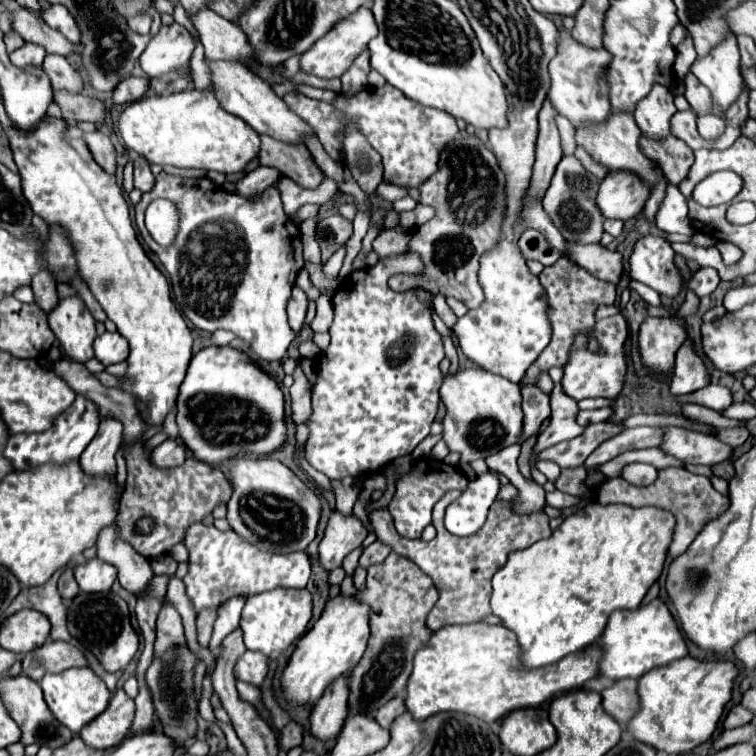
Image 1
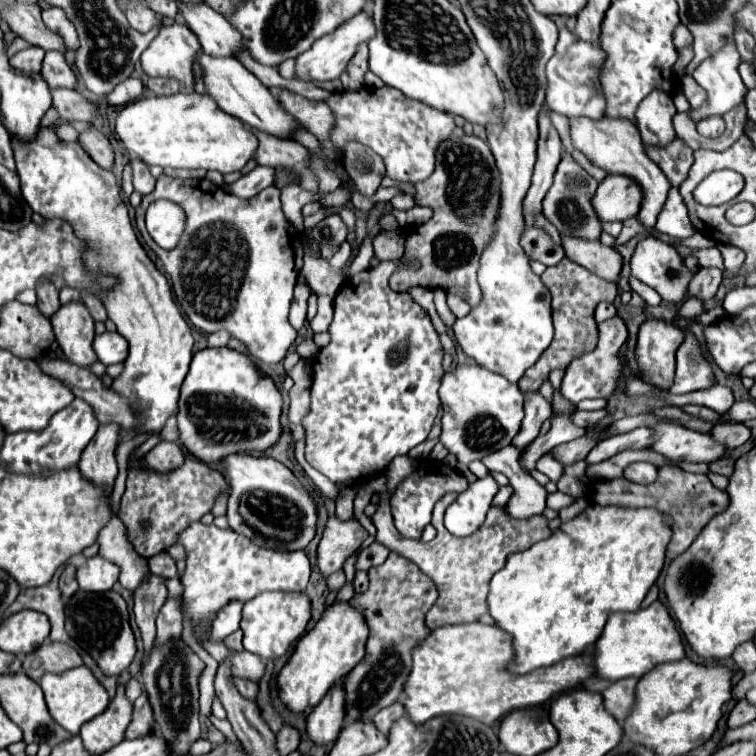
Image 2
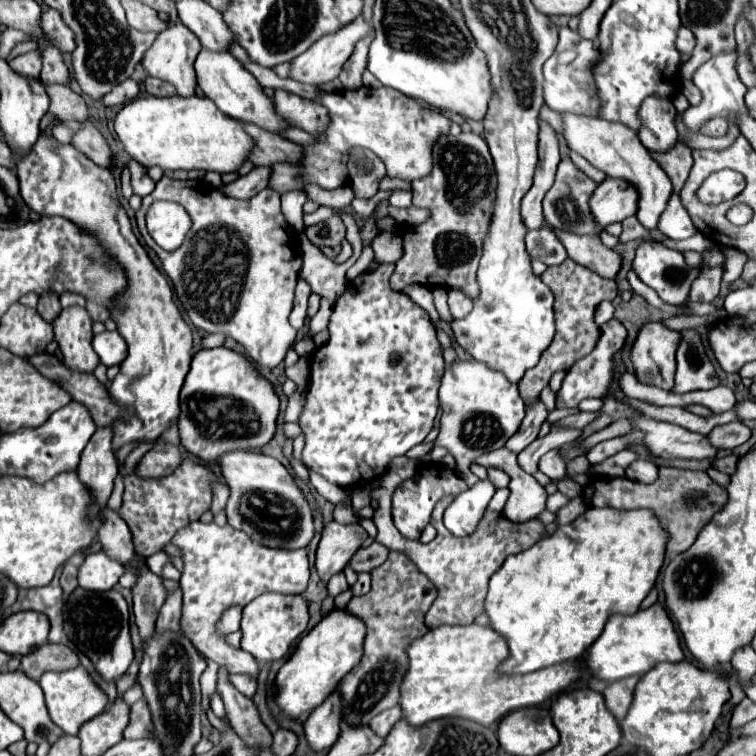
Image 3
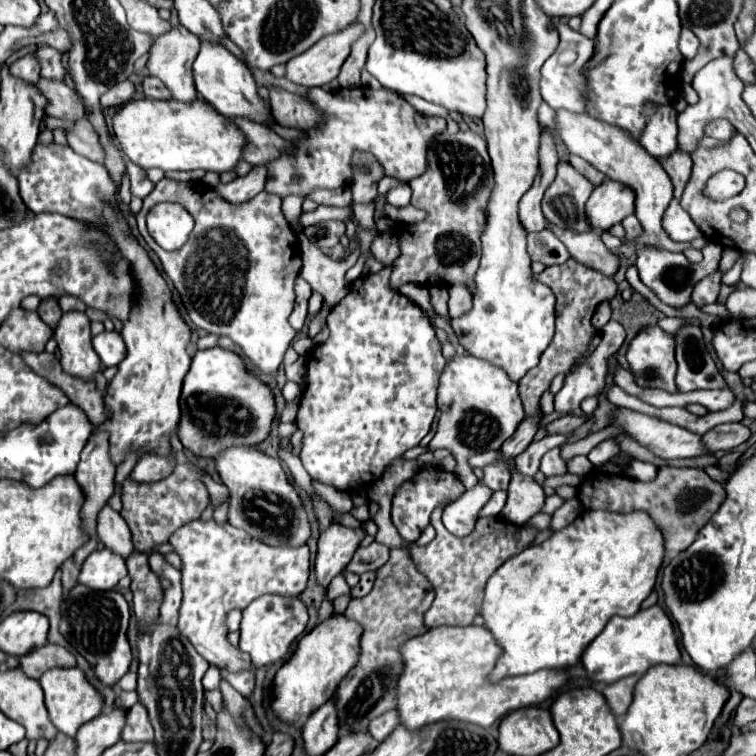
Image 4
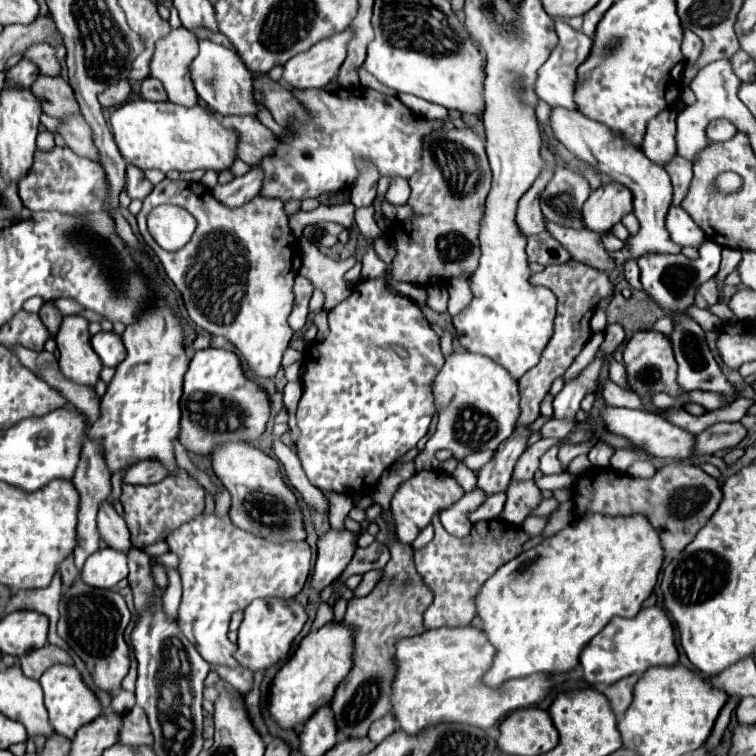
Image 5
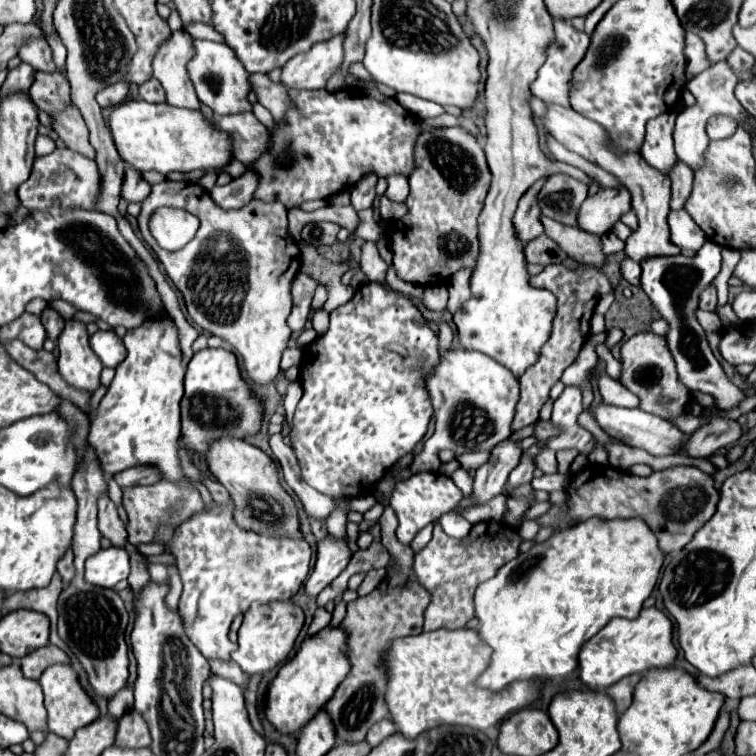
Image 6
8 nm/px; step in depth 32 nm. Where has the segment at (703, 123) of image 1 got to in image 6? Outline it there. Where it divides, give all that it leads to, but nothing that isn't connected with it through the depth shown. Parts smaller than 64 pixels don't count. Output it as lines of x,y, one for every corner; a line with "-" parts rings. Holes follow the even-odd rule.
716,116
716,118
708,120
706,132
708,132
710,140
724,140
736,132
736,122
728,116

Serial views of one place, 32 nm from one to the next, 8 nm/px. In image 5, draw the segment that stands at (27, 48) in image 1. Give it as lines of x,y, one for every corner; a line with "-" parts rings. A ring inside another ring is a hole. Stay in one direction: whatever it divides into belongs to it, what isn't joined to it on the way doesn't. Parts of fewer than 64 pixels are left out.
20,60
16,66
8,68
8,80
18,86
32,86
38,74
40,70
36,70
36,64
32,64
30,60

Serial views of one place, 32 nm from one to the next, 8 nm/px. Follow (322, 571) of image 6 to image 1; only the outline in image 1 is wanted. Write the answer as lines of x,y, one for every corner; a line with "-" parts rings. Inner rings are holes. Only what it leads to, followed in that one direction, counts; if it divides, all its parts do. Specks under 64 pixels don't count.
338,510
330,514
324,538
320,542
320,562
326,570
334,570
342,564
344,556
350,554
354,548
362,546
368,530
364,524
354,516
344,516

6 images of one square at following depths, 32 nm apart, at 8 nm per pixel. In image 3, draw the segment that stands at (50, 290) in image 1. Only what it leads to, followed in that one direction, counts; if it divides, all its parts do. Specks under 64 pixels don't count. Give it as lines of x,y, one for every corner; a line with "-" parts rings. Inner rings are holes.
42,292
42,294
40,294
38,312
40,312
40,316
42,316
44,320
52,322
52,320
60,314
60,310
62,310
62,306
60,306
60,302
58,302
56,292

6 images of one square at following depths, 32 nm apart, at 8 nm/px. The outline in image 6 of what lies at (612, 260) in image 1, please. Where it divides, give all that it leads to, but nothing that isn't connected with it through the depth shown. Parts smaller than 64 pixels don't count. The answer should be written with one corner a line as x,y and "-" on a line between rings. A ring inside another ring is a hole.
542,218
542,224
544,224
546,234
554,242
558,242
558,246
572,260
582,262
582,264
588,264
588,266
596,266
596,268
602,268
604,266
606,256
602,252
602,244
600,244
600,238
598,236
580,232
580,228
564,226
564,224
560,224
556,220
550,220
550,218

